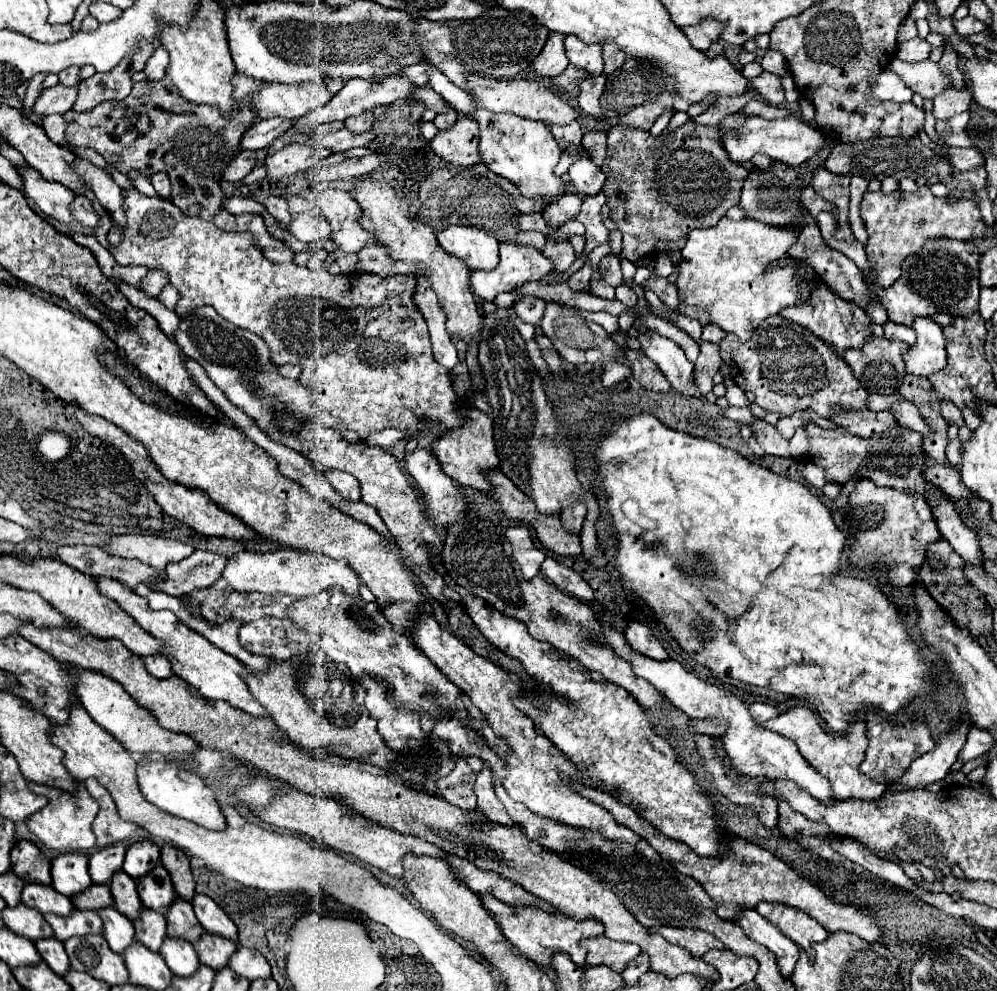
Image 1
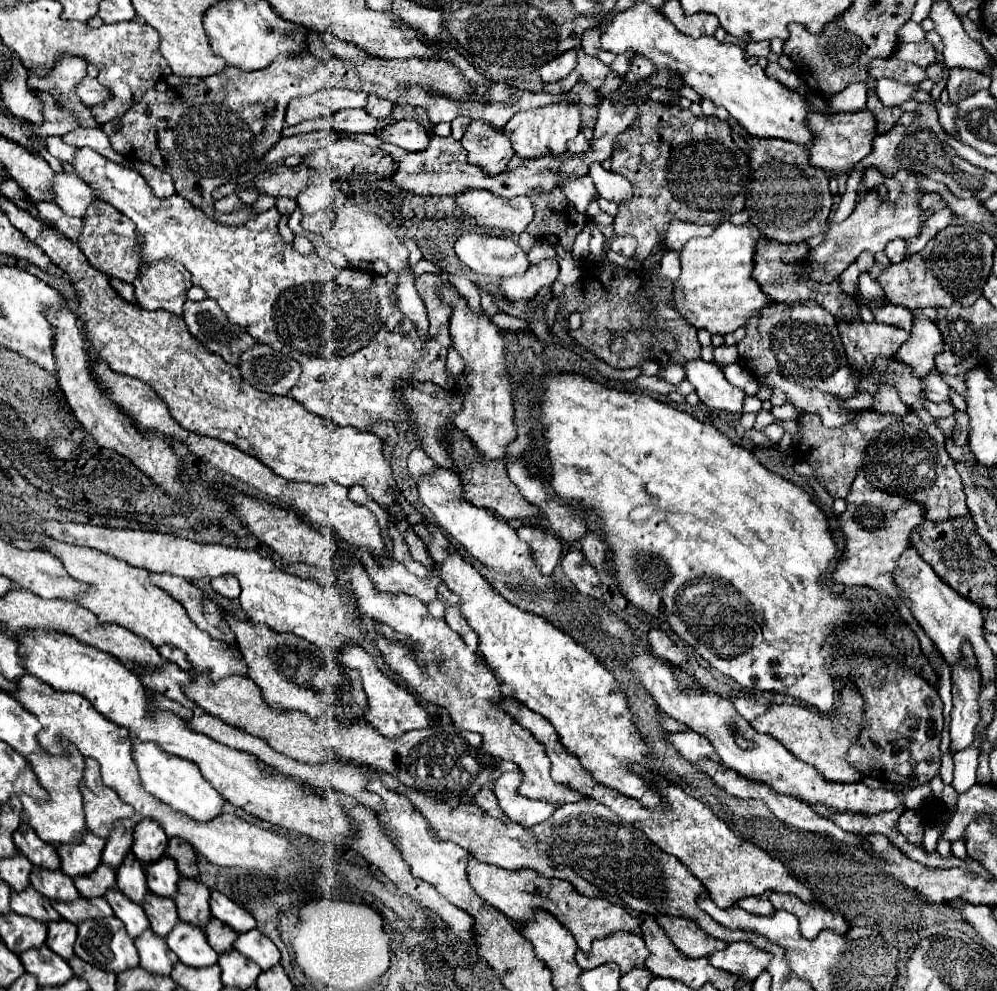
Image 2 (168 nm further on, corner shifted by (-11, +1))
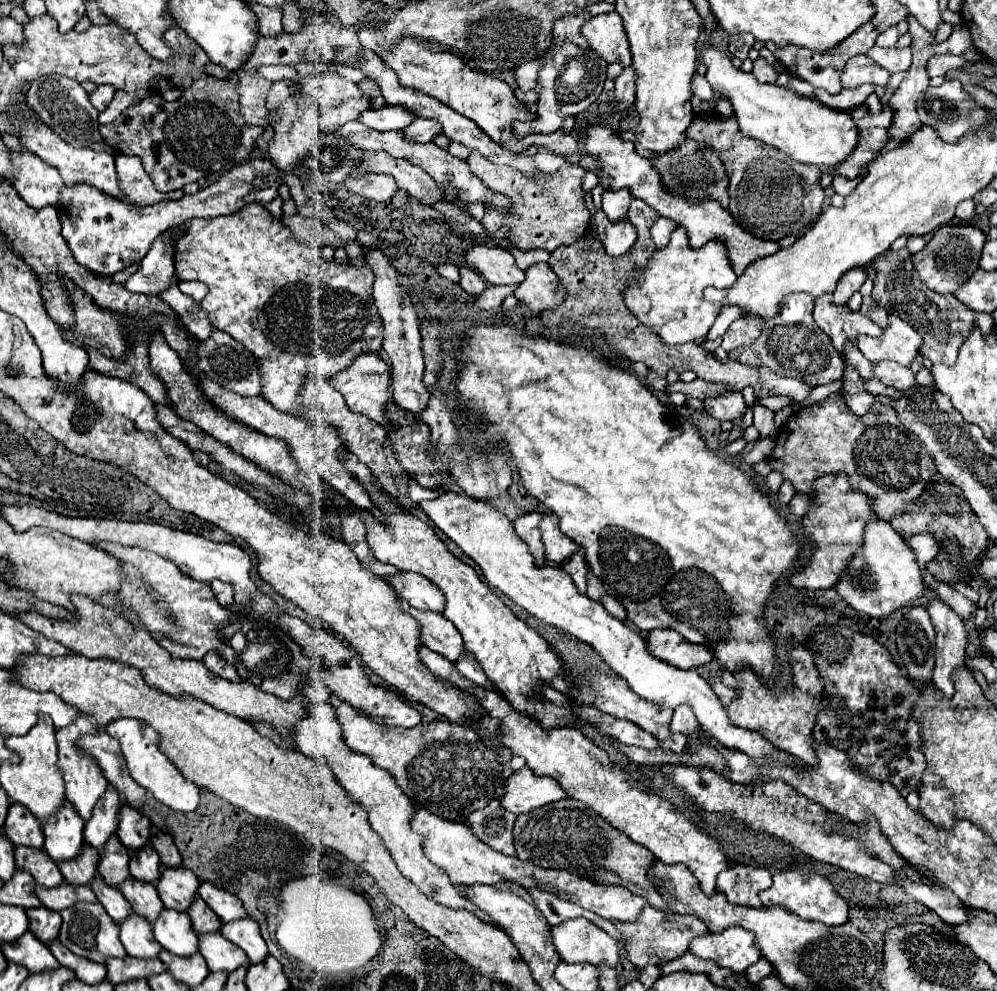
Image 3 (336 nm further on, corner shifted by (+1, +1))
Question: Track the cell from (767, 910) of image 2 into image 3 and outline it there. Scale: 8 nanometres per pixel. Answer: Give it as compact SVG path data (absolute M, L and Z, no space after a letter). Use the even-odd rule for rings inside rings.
M730 863L730 867L718 875L716 889L726 893L726 897L730 897L730 903L734 905L762 907L758 893L771 885L770 871L744 863Z

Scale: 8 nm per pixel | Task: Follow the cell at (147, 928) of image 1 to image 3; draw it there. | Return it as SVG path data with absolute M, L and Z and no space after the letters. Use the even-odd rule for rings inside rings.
M128 877L118 889L128 899L134 913L142 915L150 923L154 923L158 919L164 905L162 905L162 901L156 893L156 887L152 883L142 883L134 877Z

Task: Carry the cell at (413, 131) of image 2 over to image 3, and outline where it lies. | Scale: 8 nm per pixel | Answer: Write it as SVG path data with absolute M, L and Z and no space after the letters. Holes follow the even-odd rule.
M418 117L418 119L406 129L406 137L408 137L408 139L414 139L416 143L434 141L436 135L440 135L440 133L442 133L440 121L436 121L436 119L424 119L424 117Z

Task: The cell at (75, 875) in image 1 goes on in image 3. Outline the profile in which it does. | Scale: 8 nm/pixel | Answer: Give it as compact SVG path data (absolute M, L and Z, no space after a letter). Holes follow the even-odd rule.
M64 801L62 807L54 815L50 815L50 819L44 825L44 849L56 863L74 859L84 843L82 831L84 819L68 801Z

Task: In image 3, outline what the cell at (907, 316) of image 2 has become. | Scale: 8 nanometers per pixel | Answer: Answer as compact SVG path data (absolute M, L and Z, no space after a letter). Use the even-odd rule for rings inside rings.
M864 297L864 299L862 299L860 313L862 313L862 315L866 315L868 319L872 319L880 329L884 329L884 327L886 327L888 311L884 311L884 307L882 307L882 305L878 305L872 297Z

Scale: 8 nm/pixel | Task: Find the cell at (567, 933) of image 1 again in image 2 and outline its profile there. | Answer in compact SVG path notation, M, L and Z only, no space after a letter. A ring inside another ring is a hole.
M472 857L468 863L468 879L472 889L478 893L482 901L500 909L506 917L516 919L518 925L524 925L526 921L534 919L536 911L552 913L574 935L578 949L582 953L590 951L594 939L602 939L614 931L636 931L638 923L642 921L628 915L622 907L612 905L608 899L586 899L584 895L578 895L578 891L574 891L566 881L548 879L530 869L522 869L522 871L498 869L494 865L478 863Z

